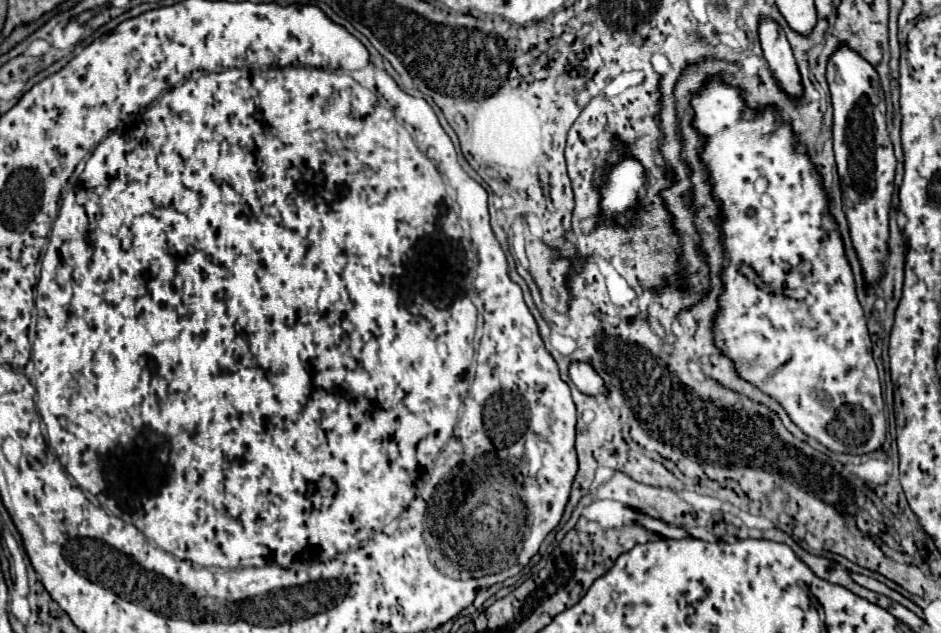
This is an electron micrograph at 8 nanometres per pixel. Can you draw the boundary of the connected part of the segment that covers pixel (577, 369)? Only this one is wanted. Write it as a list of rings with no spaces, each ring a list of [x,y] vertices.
[[[573,362],[569,368],[573,384],[587,396],[607,396],[607,386],[595,368],[587,362]]]

